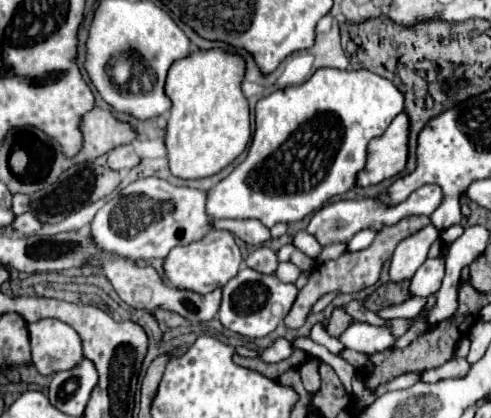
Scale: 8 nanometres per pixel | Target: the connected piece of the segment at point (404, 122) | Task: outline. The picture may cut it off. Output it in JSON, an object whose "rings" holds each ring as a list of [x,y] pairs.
{"rings":[[[402,111],[382,137],[368,145],[368,165],[360,173],[360,187],[376,185],[384,179],[400,175],[408,163],[408,139],[410,139],[410,117]]]}

